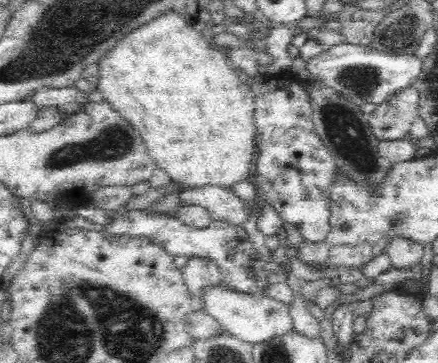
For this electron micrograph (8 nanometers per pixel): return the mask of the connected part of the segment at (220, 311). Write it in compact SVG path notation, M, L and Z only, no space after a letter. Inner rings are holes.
M220 285L205 292L205 299L207 301L204 302L204 310L218 320L231 335L251 346L261 344L265 340L273 340L275 337L283 337L284 334L294 330L290 305L261 293L256 295L238 293Z

